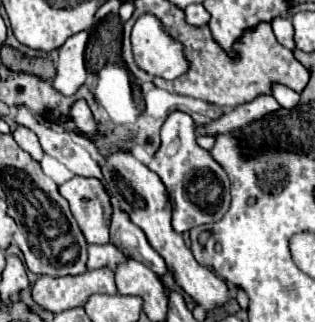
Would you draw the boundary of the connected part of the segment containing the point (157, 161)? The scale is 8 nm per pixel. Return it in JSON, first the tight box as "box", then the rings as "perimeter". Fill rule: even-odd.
{"box":[148,112,231,234],"perimeter":[[[172,112],[166,118],[160,136],[162,136],[162,144],[160,144],[158,152],[152,156],[152,162],[148,164],[148,168],[160,176],[160,180],[164,182],[164,186],[168,190],[168,196],[170,196],[172,208],[174,208],[174,212],[172,212],[172,226],[174,226],[174,230],[184,234],[190,228],[194,228],[194,220],[218,222],[226,214],[226,210],[229,209],[231,203],[231,183],[227,173],[224,172],[224,168],[212,158],[212,154],[198,146],[196,136],[194,136],[194,122],[192,122],[192,118],[188,114],[184,114],[184,112]],[[196,172],[212,172],[222,182],[223,192],[220,198],[220,206],[218,206],[218,210],[214,214],[210,214],[210,212],[202,210],[200,206],[196,206],[196,202],[192,202],[188,198],[188,194],[186,194],[186,184],[192,180],[190,176],[196,176]]]}

